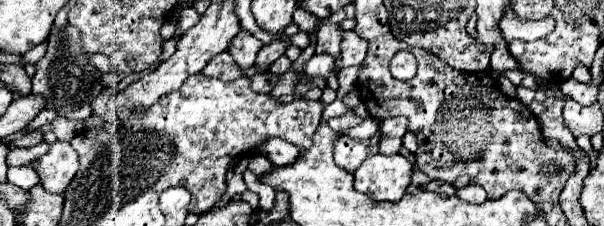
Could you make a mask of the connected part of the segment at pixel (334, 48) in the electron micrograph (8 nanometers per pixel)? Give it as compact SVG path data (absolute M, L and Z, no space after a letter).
M322 21L316 31L316 53L330 53L334 59L338 59L340 53L340 41L342 41L342 29L338 23Z

